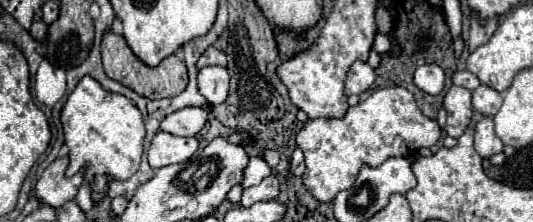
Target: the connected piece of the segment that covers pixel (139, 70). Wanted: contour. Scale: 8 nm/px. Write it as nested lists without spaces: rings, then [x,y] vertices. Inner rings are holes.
[[[107,31],[101,43],[101,57],[103,57],[103,67],[105,73],[123,83],[125,87],[133,89],[135,93],[147,97],[147,99],[171,99],[177,97],[185,87],[187,87],[187,67],[181,59],[177,59],[177,55],[169,55],[165,61],[161,61],[157,67],[145,67],[129,49],[127,41],[121,35],[115,35],[113,31]]]

